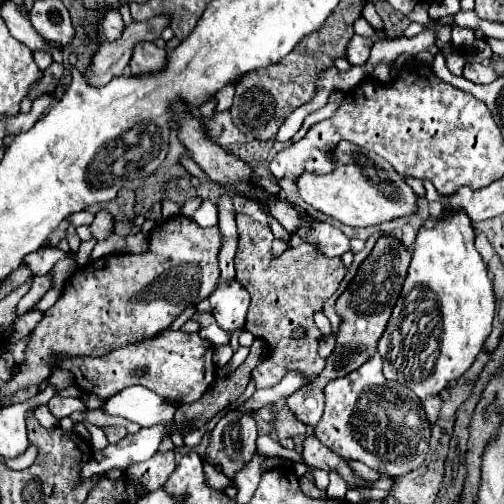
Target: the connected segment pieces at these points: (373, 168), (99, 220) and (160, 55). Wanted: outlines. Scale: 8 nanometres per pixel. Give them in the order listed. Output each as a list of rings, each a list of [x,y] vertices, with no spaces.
[[[344,141],[338,143],[328,157],[332,157],[334,171],[328,175],[300,175],[296,181],[300,197],[316,211],[350,227],[368,227],[416,211],[416,193],[412,187],[408,187],[392,165],[376,153]]]
[[[100,209],[100,211],[96,213],[92,225],[90,225],[92,235],[94,235],[98,241],[102,241],[102,239],[106,239],[106,237],[112,233],[112,229],[114,229],[114,217],[112,217],[108,211]]]
[[[152,41],[138,43],[134,47],[132,59],[130,59],[132,75],[154,73],[154,71],[158,71],[158,69],[164,67],[164,59],[166,59],[166,51],[160,49],[160,47],[156,47]]]

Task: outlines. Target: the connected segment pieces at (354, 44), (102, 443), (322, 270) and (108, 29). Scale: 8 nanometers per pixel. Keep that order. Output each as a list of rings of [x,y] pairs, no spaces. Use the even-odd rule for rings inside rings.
[[[354,35],[352,41],[348,43],[346,59],[352,65],[364,65],[368,61],[368,57],[370,57],[370,49],[372,49],[372,39]]]
[[[83,421],[83,424],[86,426],[88,431],[90,431],[90,435],[92,435],[92,445],[94,445],[94,449],[96,449],[96,451],[104,449],[104,447],[108,445],[108,439],[106,439],[104,431],[102,431],[100,427],[89,424],[87,421]]]
[[[238,213],[238,249],[234,257],[236,277],[242,281],[246,291],[250,293],[252,301],[246,315],[246,325],[254,337],[260,337],[268,343],[270,357],[266,357],[254,371],[252,379],[256,389],[274,387],[288,371],[308,371],[308,375],[316,377],[324,369],[324,359],[318,357],[318,341],[322,333],[316,329],[312,315],[322,309],[324,301],[334,295],[338,283],[346,275],[346,267],[340,257],[326,257],[314,245],[302,243],[297,247],[290,247],[278,259],[272,259],[272,231],[270,227],[260,225],[248,215]],[[304,327],[308,335],[300,341],[292,339],[292,329]]]
[[[104,11],[102,19],[100,19],[100,27],[102,27],[102,35],[108,41],[114,41],[120,37],[120,33],[124,31],[124,23],[118,11]]]

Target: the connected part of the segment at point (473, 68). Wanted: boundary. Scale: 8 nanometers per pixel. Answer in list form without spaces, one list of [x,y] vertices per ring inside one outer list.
[[[476,61],[476,63],[468,63],[464,67],[464,77],[470,79],[472,83],[492,83],[498,75],[486,63]]]

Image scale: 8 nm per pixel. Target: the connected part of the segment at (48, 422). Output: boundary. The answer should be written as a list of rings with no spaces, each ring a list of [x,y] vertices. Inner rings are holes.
[[[46,405],[36,407],[36,409],[32,411],[32,417],[34,417],[42,427],[56,427],[56,425],[58,425],[58,421],[52,417],[52,413],[48,411]]]

